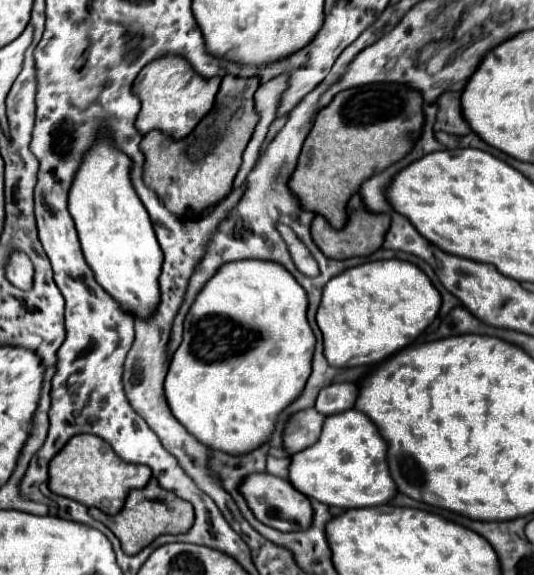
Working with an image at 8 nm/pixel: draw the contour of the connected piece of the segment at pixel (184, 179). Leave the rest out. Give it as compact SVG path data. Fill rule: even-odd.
M249 101L241 105L215 105L211 113L181 141L173 141L161 131L151 131L141 141L141 153L145 157L143 181L157 193L161 203L179 219L187 211L201 213L211 205L219 205L233 189L233 179L241 167L241 155L251 139L257 123L255 109L249 109Z

